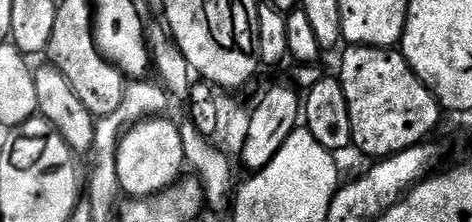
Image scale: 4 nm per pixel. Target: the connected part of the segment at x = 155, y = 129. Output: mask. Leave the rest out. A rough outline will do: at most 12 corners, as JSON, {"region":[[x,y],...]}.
{"region":[[161,115],[120,138],[118,183],[153,197],[185,172],[180,125]]}

